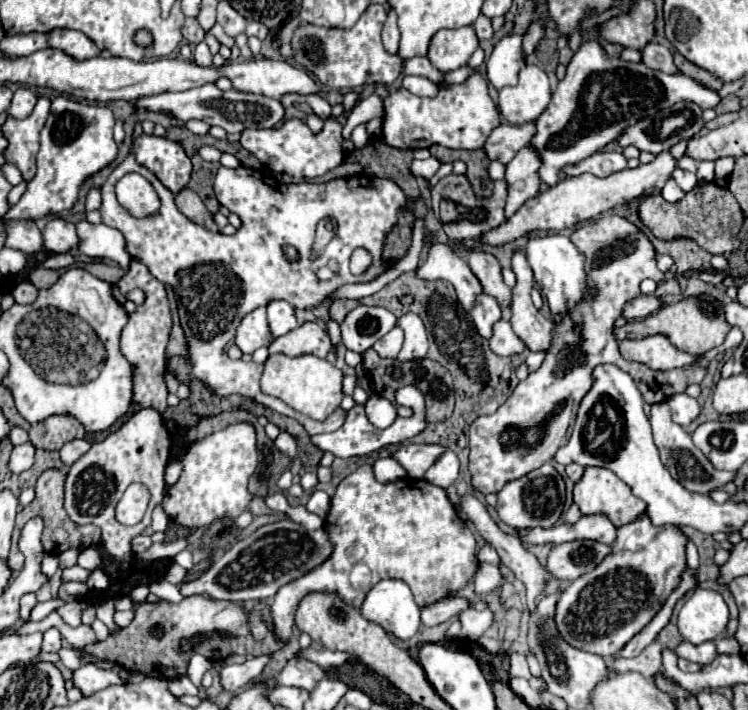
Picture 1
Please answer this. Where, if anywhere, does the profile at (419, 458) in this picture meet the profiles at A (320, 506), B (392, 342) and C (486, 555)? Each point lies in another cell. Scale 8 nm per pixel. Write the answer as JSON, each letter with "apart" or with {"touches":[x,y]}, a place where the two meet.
{"A":"apart","B":"apart","C":"apart"}

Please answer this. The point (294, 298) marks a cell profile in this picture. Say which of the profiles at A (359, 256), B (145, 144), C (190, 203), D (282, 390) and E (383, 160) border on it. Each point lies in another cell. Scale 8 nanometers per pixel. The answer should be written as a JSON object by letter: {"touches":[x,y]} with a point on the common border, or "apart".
{"A":{"touches":[350,258]},"B":{"touches":[153,173]},"C":{"touches":[192,220]},"D":{"touches":[288,404]},"E":{"touches":[395,182]}}

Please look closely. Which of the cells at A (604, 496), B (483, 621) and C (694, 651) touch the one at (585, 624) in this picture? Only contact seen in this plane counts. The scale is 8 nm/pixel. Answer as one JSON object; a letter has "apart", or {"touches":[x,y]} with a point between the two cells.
{"A":{"touches":[631,521]},"B":"apart","C":"apart"}

